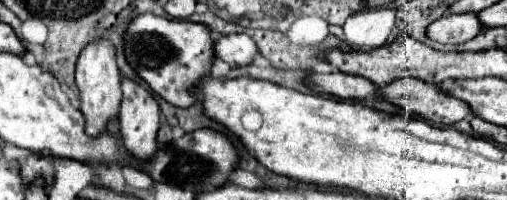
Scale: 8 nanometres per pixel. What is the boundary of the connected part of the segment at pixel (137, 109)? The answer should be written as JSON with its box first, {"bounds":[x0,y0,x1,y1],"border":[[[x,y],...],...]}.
{"bounds":[120,78,160,160],"border":[[[122,78],[120,136],[126,150],[138,160],[148,160],[156,152],[156,132],[160,128],[160,106],[154,96],[130,78]]]}

